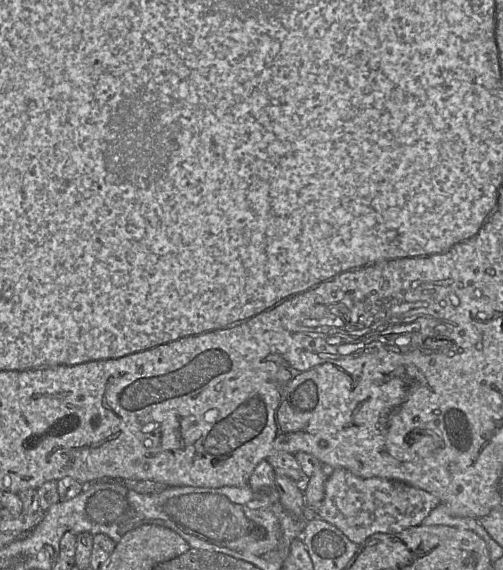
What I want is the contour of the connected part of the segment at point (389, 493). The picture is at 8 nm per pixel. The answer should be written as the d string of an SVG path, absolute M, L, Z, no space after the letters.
M336 468L331 469L329 476L325 483L325 495L324 499L321 503L321 506L319 509L315 511L315 516L317 518L323 519L327 521L328 523L334 525L336 528L338 528L349 540L351 540L353 543L359 545L362 544L368 537L376 534L376 533L398 533L401 532L409 527L417 526L421 524L421 522L424 520L424 518L436 507L440 504L440 500L432 495L431 493L424 491L422 489L410 486L406 483L403 483L401 481L397 480L390 480L390 479L384 479L384 478L378 478L378 477L372 477L372 478L360 478L350 471L344 469L344 468Z

